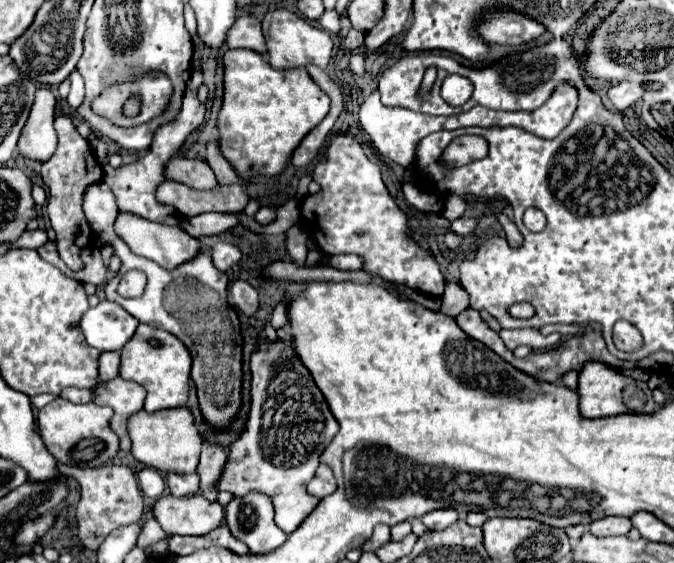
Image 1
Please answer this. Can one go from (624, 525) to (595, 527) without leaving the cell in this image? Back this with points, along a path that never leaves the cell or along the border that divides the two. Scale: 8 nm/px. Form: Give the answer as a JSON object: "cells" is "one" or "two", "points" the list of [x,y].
{"cells":"one","points":[[609,523]]}

